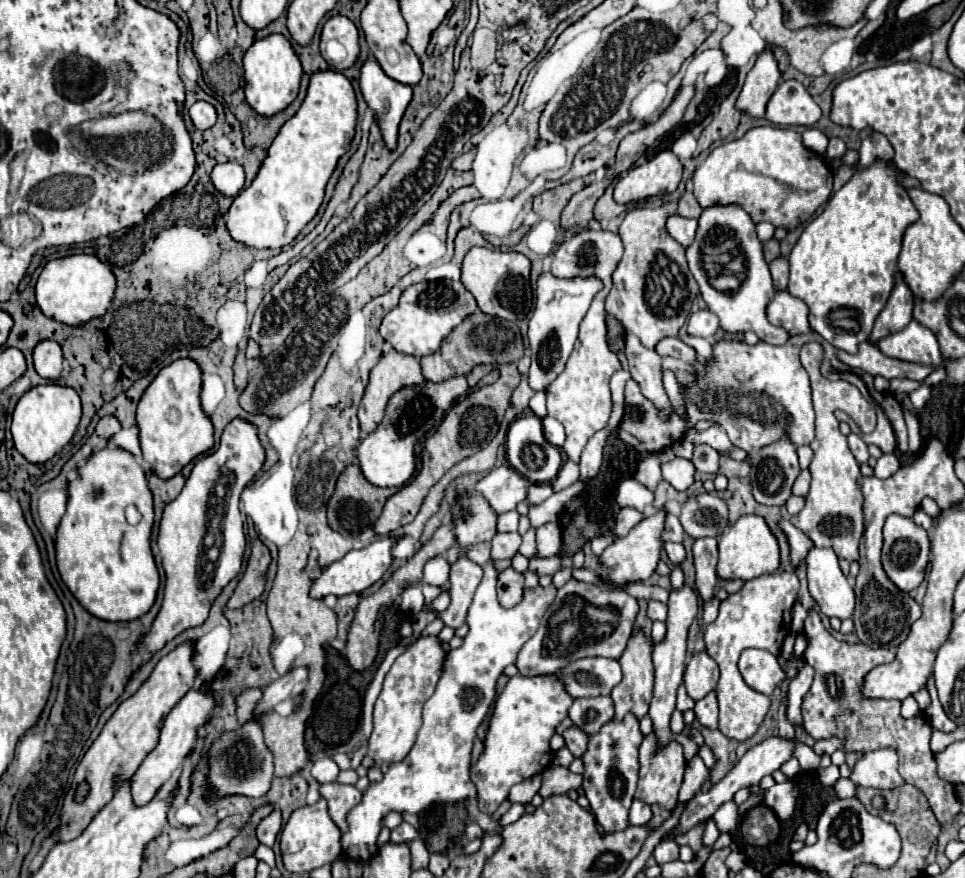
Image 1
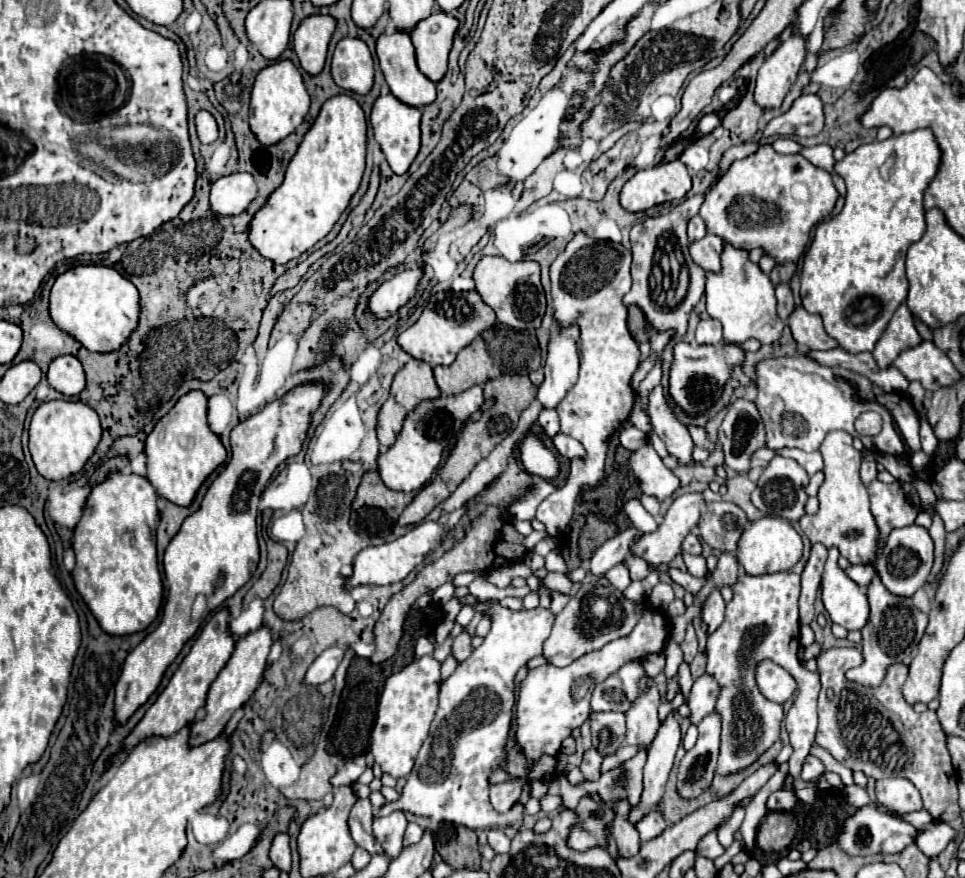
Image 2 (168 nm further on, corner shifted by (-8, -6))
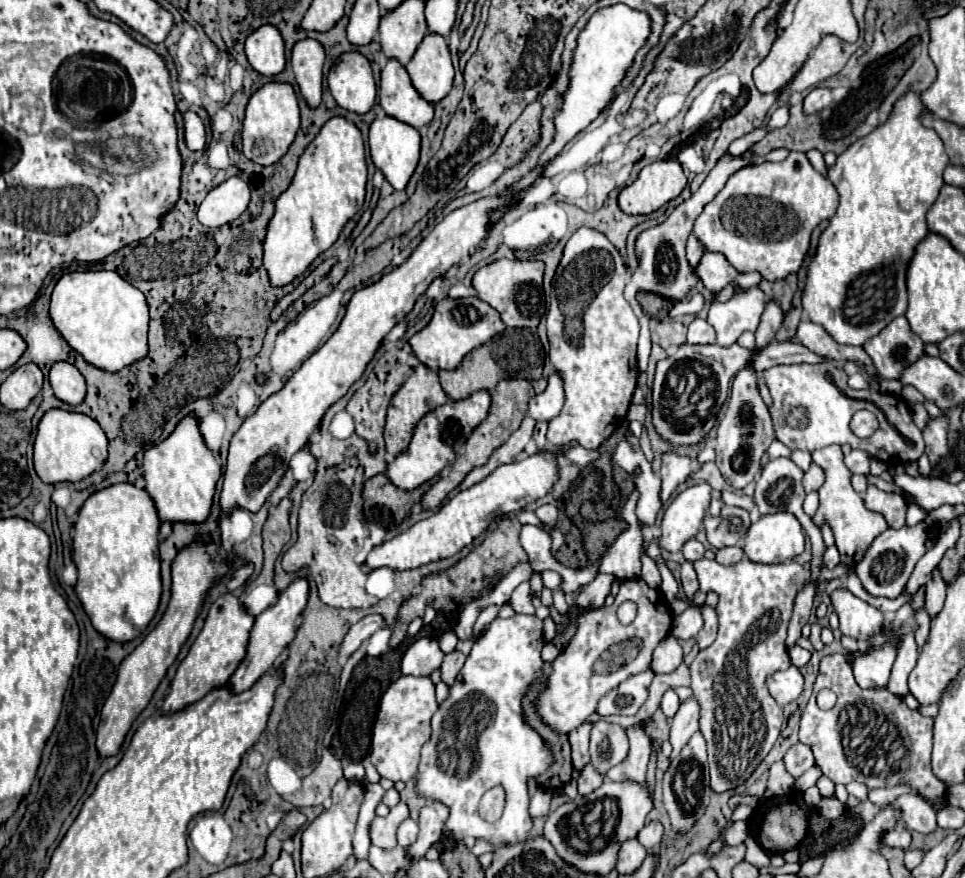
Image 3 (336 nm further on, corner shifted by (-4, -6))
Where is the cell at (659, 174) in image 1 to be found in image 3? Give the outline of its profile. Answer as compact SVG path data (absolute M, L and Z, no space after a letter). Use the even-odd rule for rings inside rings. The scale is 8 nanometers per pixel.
M675 158L657 160L639 172L639 178L619 194L619 206L625 214L651 214L677 198L687 186L681 164Z

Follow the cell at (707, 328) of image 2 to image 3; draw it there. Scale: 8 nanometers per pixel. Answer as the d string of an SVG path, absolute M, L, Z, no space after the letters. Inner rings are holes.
M695 318L689 324L687 344L715 344L715 330L713 330L713 326L709 326L701 318Z

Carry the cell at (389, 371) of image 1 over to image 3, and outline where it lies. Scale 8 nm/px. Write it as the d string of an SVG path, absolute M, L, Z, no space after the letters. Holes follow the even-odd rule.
M419 364L413 374L405 380L405 384L401 386L401 390L395 392L391 404L389 404L389 412L387 412L387 426L385 426L385 444L387 444L387 456L393 460L397 454L401 454L403 450L407 450L409 442L411 442L411 436L413 436L413 430L415 426L419 424L419 420L435 410L437 406L443 406L447 402L447 394L443 392L441 384L439 384L439 378L437 378L437 372L433 372L431 368Z

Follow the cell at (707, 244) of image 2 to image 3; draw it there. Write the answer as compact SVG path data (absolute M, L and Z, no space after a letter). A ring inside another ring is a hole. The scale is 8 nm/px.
M713 252L703 254L697 274L703 280L705 288L711 290L713 294L721 292L729 284L735 288L735 292L743 292L761 282L761 274L757 274L757 272L751 272L751 276L741 274L733 266L729 266L729 262L725 262L725 258L721 258L721 254L713 254Z

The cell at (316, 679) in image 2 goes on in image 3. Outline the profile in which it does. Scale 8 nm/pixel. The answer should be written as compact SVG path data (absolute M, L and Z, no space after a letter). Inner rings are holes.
M369 614L357 624L353 624L349 628L349 634L345 636L345 642L341 644L341 656L351 656L365 640L369 640L383 626L385 626L385 618L381 614Z

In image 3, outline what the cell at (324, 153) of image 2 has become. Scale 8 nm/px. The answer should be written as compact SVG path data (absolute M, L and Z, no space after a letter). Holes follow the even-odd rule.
M331 118L299 158L291 186L277 198L275 214L267 226L263 266L271 286L287 286L301 276L313 260L335 244L343 226L365 202L367 164L365 144L357 126L345 118Z

